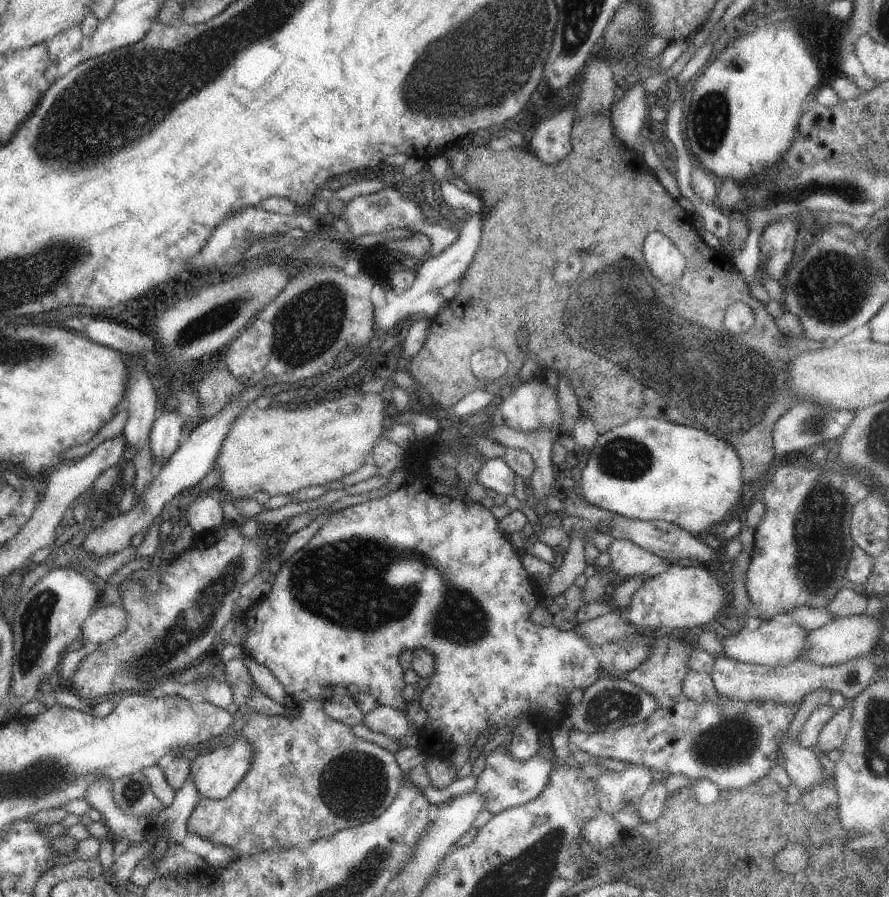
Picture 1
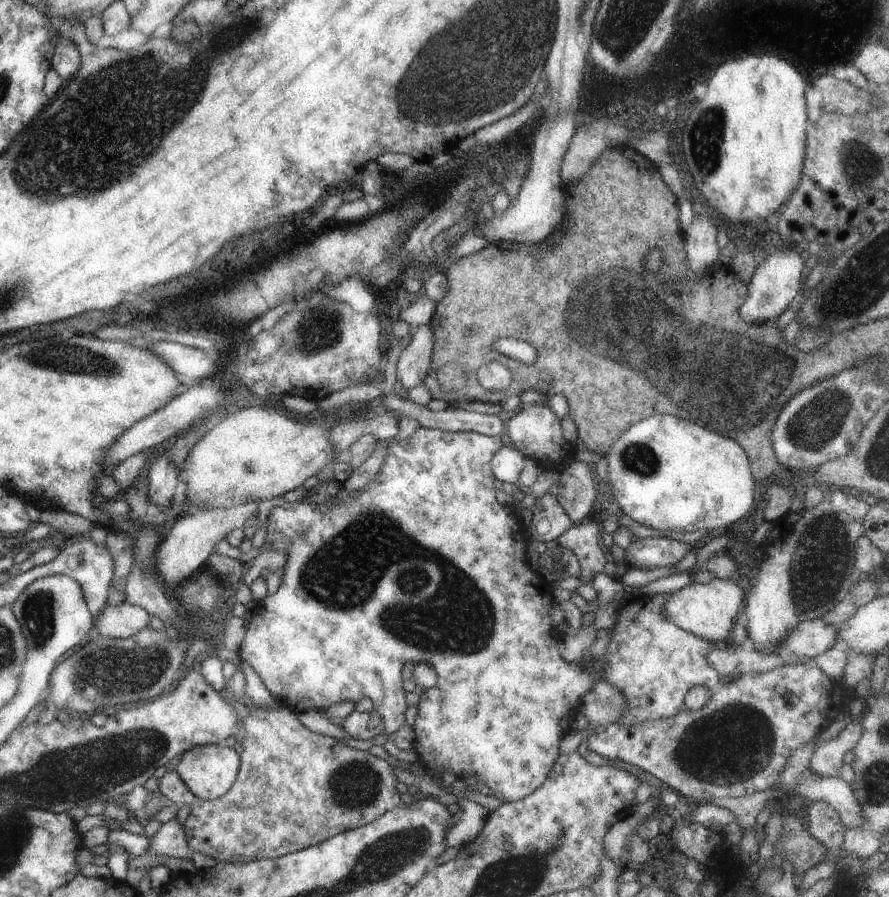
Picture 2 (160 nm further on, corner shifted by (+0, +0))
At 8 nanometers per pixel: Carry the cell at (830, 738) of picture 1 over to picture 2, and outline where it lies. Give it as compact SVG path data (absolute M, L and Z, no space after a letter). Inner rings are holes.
M859 720L847 723L837 736L822 742L810 756L808 770L813 775L822 777L839 777L839 769L843 765L841 758L855 746L862 733Z

